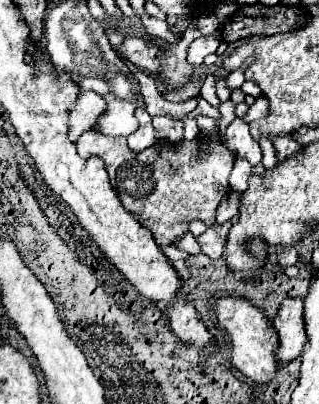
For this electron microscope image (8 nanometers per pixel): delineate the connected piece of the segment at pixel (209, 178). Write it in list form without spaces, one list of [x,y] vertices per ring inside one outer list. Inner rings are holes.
[[[83,132],[77,140],[77,152],[81,158],[99,156],[105,162],[111,188],[119,192],[125,210],[137,214],[139,222],[151,230],[159,246],[171,246],[177,238],[187,234],[191,220],[215,220],[217,204],[229,192],[227,180],[235,164],[233,152],[221,142],[203,150],[197,138],[179,142],[179,148],[169,142],[159,142],[137,154],[127,146],[127,138]]]

